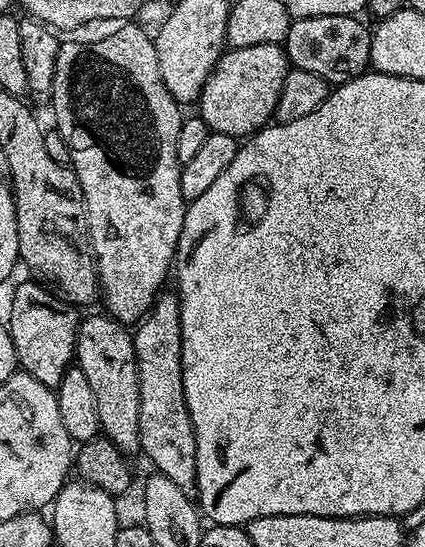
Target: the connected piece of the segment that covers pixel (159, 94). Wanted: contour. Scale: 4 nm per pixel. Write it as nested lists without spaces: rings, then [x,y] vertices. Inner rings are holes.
[[[119,24],[114,27],[115,30],[112,34],[107,34],[104,38],[99,38],[96,42],[67,42],[64,41],[59,47],[57,52],[57,68],[55,69],[55,79],[53,80],[53,92],[51,93],[50,105],[55,106],[55,122],[53,122],[54,129],[58,130],[60,136],[65,140],[65,144],[69,148],[71,153],[70,167],[75,171],[77,180],[81,184],[81,192],[83,193],[83,205],[87,208],[87,237],[89,239],[90,253],[95,256],[95,272],[99,275],[99,290],[101,291],[101,302],[105,307],[106,313],[115,321],[124,324],[138,323],[139,319],[151,309],[151,306],[155,303],[156,298],[159,297],[161,291],[164,289],[163,281],[169,278],[169,275],[173,270],[173,263],[175,260],[175,251],[179,249],[179,237],[181,236],[181,228],[183,227],[183,221],[185,220],[185,212],[188,208],[188,203],[184,202],[181,196],[181,176],[179,175],[181,169],[181,163],[177,156],[177,132],[181,132],[181,124],[185,117],[184,111],[181,112],[180,103],[175,101],[175,97],[169,92],[169,88],[165,88],[165,80],[161,80],[161,64],[157,60],[157,48],[155,47],[154,37],[150,33],[146,34],[139,26],[131,26],[135,24]]]

